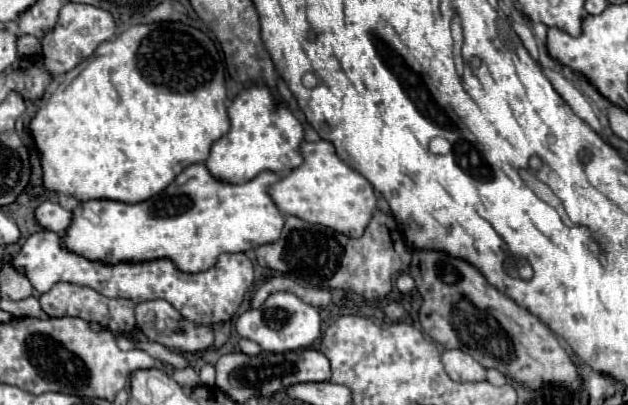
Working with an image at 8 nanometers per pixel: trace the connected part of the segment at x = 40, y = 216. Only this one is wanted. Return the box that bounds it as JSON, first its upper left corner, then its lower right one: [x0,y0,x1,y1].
[35,201,71,233]

